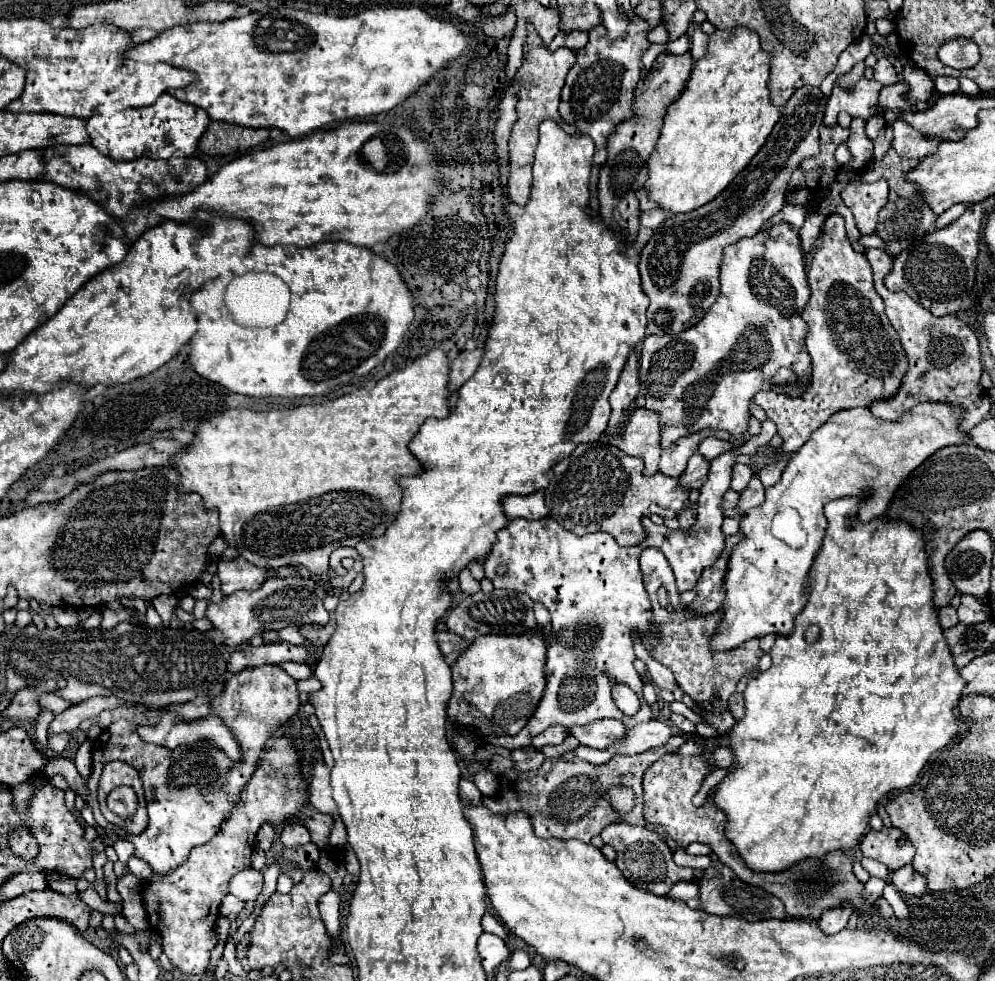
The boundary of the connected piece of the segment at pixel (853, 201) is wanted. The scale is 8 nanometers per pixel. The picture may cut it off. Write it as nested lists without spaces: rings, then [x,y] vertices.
[[[878,179],[874,183],[850,181],[842,193],[842,201],[854,213],[856,225],[862,235],[872,235],[878,223],[878,211],[888,201],[888,181]]]

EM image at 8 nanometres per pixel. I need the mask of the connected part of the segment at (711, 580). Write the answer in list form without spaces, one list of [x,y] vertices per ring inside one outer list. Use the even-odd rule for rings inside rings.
[[[740,533],[726,537],[726,545],[724,551],[720,553],[716,565],[712,565],[710,569],[702,571],[702,577],[698,579],[696,585],[696,599],[686,607],[686,613],[696,617],[696,615],[710,615],[716,613],[724,601],[724,589],[722,589],[722,581],[724,581],[724,573],[726,573],[726,565],[728,565],[728,557],[732,551],[732,545],[736,545],[740,541]]]

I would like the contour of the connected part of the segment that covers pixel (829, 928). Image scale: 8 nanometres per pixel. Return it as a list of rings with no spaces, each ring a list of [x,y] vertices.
[[[846,901],[844,905],[838,905],[838,907],[826,909],[822,913],[818,925],[820,925],[820,929],[824,929],[824,933],[830,933],[830,935],[840,933],[846,927],[852,911],[854,911],[854,905],[850,901]]]

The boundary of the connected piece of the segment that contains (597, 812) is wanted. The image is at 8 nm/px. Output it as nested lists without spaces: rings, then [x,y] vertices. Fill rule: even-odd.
[[[670,737],[666,745],[648,749],[642,755],[618,755],[612,757],[604,765],[592,765],[578,757],[572,761],[566,759],[548,759],[542,763],[540,769],[520,773],[516,769],[508,769],[504,775],[500,775],[500,789],[494,797],[482,797],[482,803],[492,813],[516,813],[524,811],[534,827],[536,837],[540,839],[578,839],[584,843],[590,843],[594,835],[600,835],[600,831],[618,821],[628,821],[630,825],[644,825],[642,817],[642,775],[644,771],[658,761],[666,753],[674,753],[682,743],[686,743],[686,737]],[[608,785],[626,785],[634,791],[634,809],[626,813],[626,819],[608,803]]]

